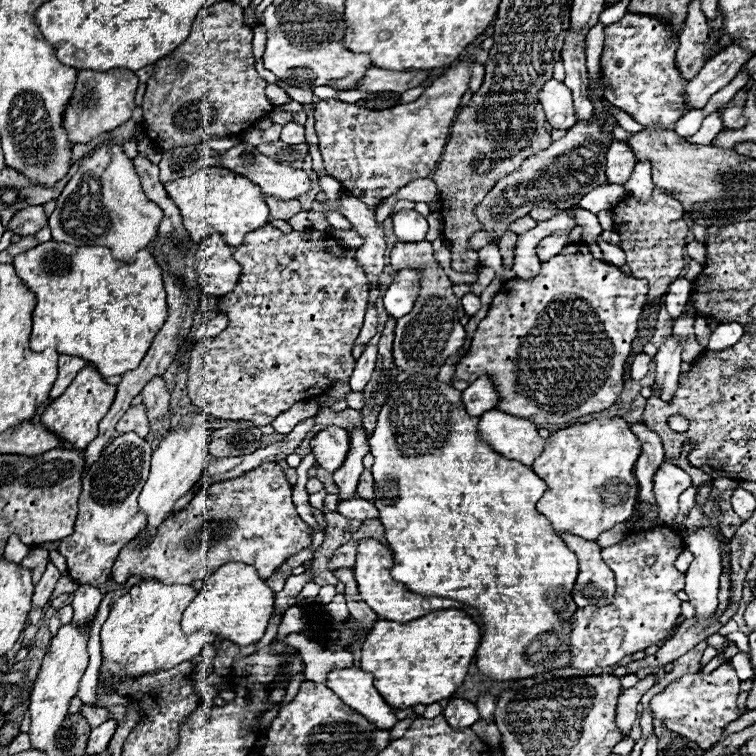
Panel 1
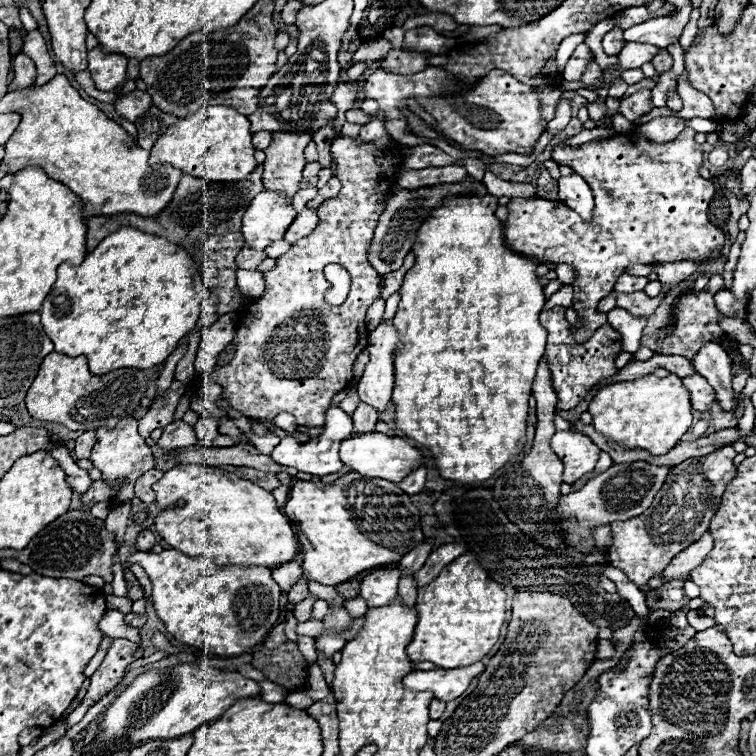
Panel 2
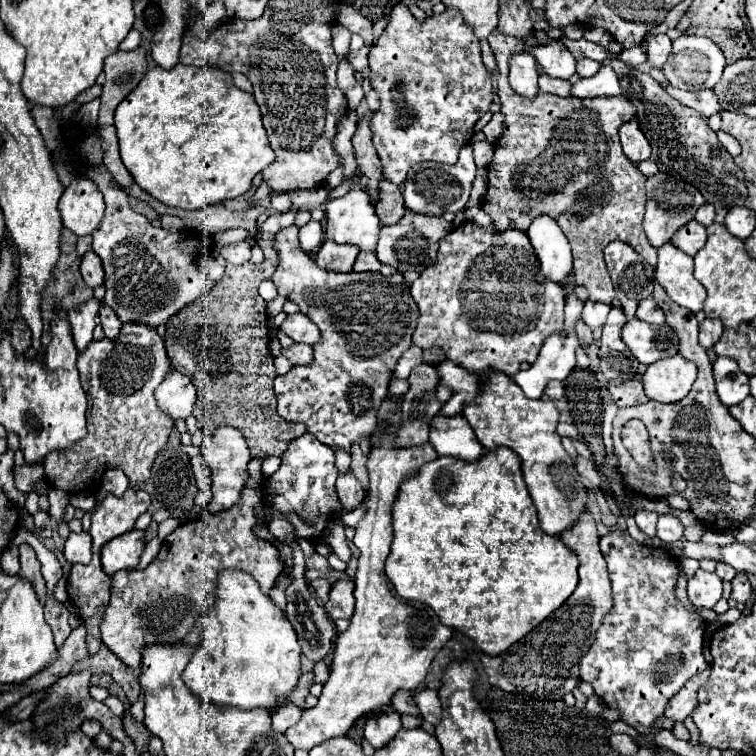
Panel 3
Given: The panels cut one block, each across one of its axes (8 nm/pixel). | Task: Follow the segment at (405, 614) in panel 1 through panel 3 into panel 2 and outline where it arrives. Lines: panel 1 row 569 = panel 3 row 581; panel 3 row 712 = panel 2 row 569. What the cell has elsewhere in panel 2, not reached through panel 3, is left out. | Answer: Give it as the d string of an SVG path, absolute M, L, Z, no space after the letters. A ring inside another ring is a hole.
M354 472L344 474L332 484L294 480L284 514L292 522L300 544L298 558L306 582L342 584L360 572L400 562L408 550L424 540L418 508L398 484L362 478L362 474Z

